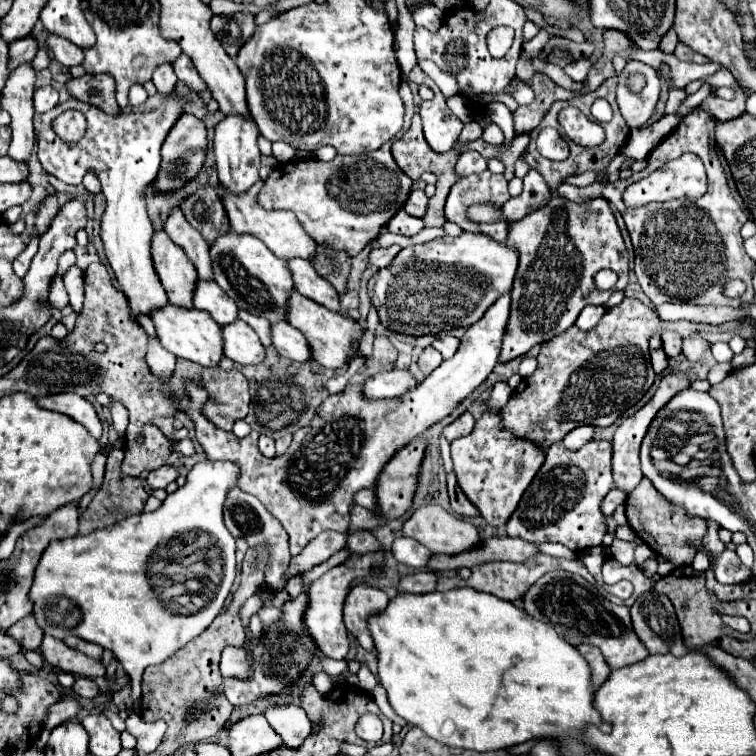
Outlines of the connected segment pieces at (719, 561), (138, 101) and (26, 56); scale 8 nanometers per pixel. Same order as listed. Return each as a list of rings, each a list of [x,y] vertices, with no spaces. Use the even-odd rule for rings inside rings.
[[[722,551],[714,561],[714,571],[716,571],[716,579],[720,583],[744,583],[748,581],[748,577],[752,577],[752,571],[748,567],[744,567],[738,559],[738,555],[734,551]]]
[[[132,85],[130,87],[130,95],[128,95],[128,103],[134,107],[134,105],[142,105],[144,101],[148,99],[148,93],[144,91],[142,85]]]
[[[34,35],[22,37],[16,43],[10,43],[10,61],[8,61],[10,71],[16,69],[22,63],[30,63],[34,59],[36,51],[38,51],[38,41],[36,41]]]

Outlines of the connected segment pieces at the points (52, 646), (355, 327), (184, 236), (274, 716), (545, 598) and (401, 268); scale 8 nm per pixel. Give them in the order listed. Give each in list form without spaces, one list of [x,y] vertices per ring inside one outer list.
[[[46,635],[40,651],[42,651],[44,659],[50,665],[58,667],[60,671],[80,675],[80,677],[90,677],[90,679],[106,675],[106,667],[104,667],[102,661],[92,659],[92,657],[88,657],[88,655],[76,651],[76,649],[70,649],[64,641],[60,641],[56,637]]]
[[[294,291],[290,295],[290,309],[288,309],[286,317],[288,317],[288,323],[292,327],[296,327],[308,339],[314,359],[326,369],[340,369],[340,367],[348,365],[352,361],[354,345],[360,345],[362,335],[364,335],[364,327],[360,323],[344,317],[342,313],[328,311],[326,307],[322,307],[314,301],[308,301],[298,291]]]
[[[174,209],[170,213],[170,217],[164,225],[164,231],[176,245],[180,245],[184,249],[188,259],[194,263],[198,277],[204,281],[214,281],[208,243],[204,241],[204,237],[200,237],[200,233],[196,229],[192,229],[192,225],[186,221],[186,217],[182,215],[180,209]]]
[[[298,705],[270,707],[266,711],[266,719],[290,749],[298,749],[304,743],[304,737],[308,737],[312,731],[308,715]]]
[[[568,571],[546,573],[528,589],[522,603],[528,615],[554,627],[556,633],[570,645],[576,647],[580,643],[588,643],[598,647],[612,669],[638,663],[640,659],[650,655],[630,625],[630,609],[608,601],[592,583],[588,583],[580,575]]]
[[[464,231],[460,237],[442,237],[422,245],[404,247],[392,261],[392,265],[380,269],[370,279],[370,299],[378,309],[380,323],[396,333],[404,335],[426,335],[438,331],[452,331],[458,327],[470,327],[482,319],[486,309],[504,293],[510,293],[512,281],[518,269],[518,255],[514,249],[508,249],[496,243],[488,235],[476,235]]]

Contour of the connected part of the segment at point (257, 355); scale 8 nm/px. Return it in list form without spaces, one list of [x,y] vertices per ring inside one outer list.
[[[234,321],[232,325],[222,327],[224,331],[224,355],[240,365],[256,365],[264,361],[264,345],[250,325],[244,321]]]

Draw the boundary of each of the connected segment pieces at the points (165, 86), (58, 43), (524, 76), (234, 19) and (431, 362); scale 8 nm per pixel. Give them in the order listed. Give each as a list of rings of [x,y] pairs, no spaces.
[[[170,63],[160,65],[160,67],[154,71],[154,75],[152,75],[152,83],[156,85],[158,93],[162,93],[162,95],[174,93],[176,81],[178,81],[178,79],[176,79],[176,73],[174,73],[174,69],[172,69]]]
[[[48,35],[48,49],[54,53],[56,61],[70,69],[74,65],[82,65],[84,61],[84,53],[80,51],[80,47],[76,47],[74,43],[70,43],[68,39],[62,39],[58,35]]]
[[[521,56],[516,65],[516,76],[522,80],[528,80],[534,75],[535,70],[532,61],[524,56]]]
[[[248,11],[212,17],[212,31],[230,57],[236,57],[240,47],[252,37],[254,29],[256,29],[256,21],[254,15]]]
[[[426,347],[418,357],[418,367],[422,369],[424,375],[430,375],[442,361],[444,361],[442,355],[434,347]]]

